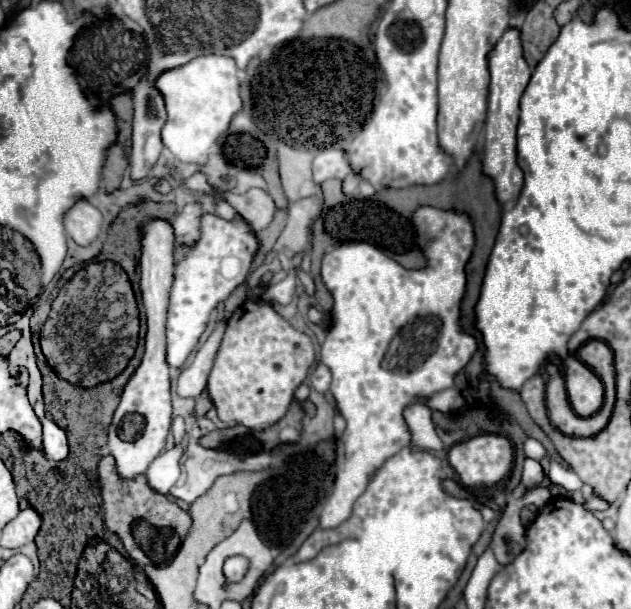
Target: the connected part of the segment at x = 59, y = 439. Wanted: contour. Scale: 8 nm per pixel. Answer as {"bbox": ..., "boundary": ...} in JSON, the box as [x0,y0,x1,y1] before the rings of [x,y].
{"bbox":[33,400,68,460],"boundary":[[[42,400],[38,401],[33,409],[36,416],[38,416],[38,420],[42,422],[42,454],[48,460],[64,460],[68,456],[66,432],[44,416],[44,403]]]}

